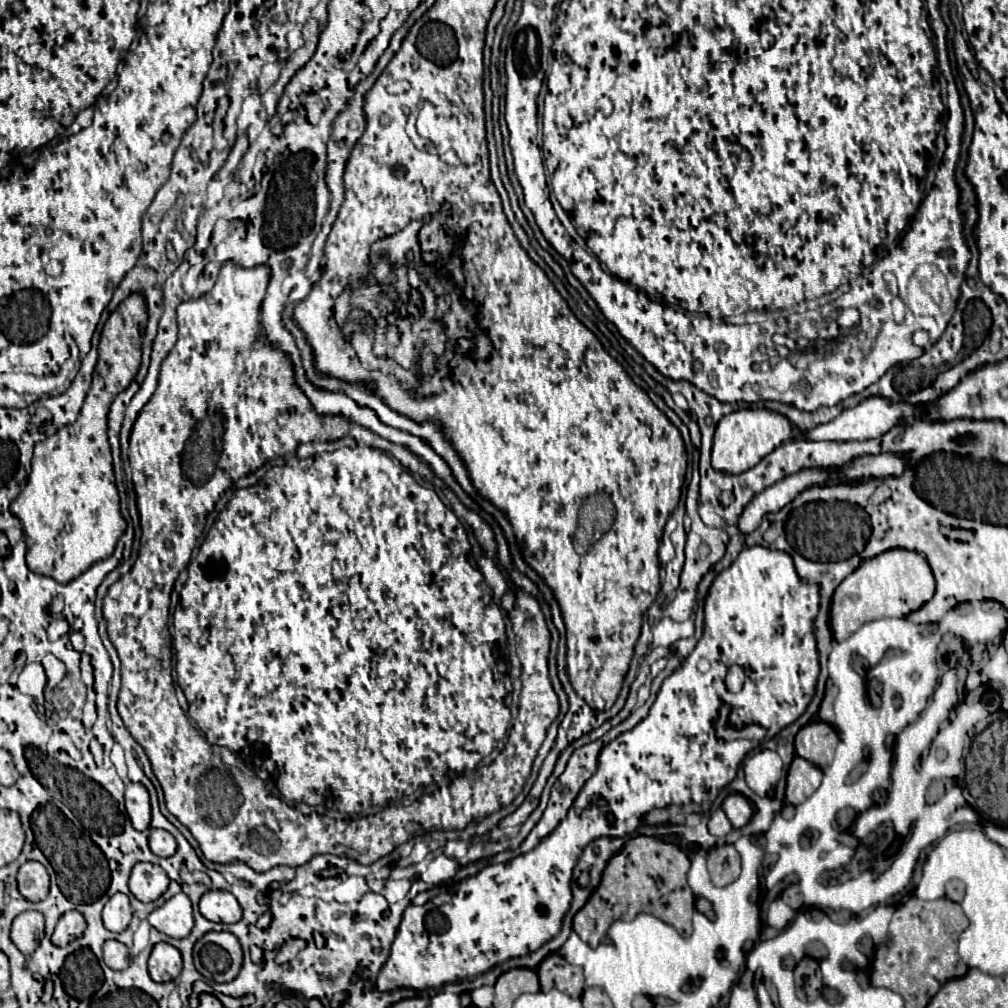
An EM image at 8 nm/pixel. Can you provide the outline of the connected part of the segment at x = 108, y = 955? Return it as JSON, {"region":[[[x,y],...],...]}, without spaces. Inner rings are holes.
{"region":[[[106,940],[104,942],[104,962],[108,968],[124,970],[124,968],[128,968],[130,960],[132,960],[132,954],[130,954],[128,946],[124,946],[118,940]]]}

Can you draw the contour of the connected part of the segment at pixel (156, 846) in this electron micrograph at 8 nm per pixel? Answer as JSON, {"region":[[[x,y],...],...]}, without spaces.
{"region":[[[152,830],[150,832],[150,850],[156,856],[172,856],[176,852],[176,840],[166,830]]]}

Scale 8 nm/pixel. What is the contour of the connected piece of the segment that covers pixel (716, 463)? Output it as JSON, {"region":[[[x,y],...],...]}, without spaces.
{"region":[[[766,408],[730,412],[718,422],[712,446],[712,466],[714,470],[724,474],[740,474],[744,470],[754,468],[766,454],[770,454],[774,448],[778,448],[784,440],[792,438],[794,434],[796,428],[792,426],[792,422],[778,412]]]}

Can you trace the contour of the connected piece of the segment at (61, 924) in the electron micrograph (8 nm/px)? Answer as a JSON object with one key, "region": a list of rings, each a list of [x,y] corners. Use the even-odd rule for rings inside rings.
{"region":[[[66,912],[54,928],[54,934],[52,934],[54,946],[65,947],[68,942],[78,938],[82,926],[84,926],[84,918],[78,912]]]}

